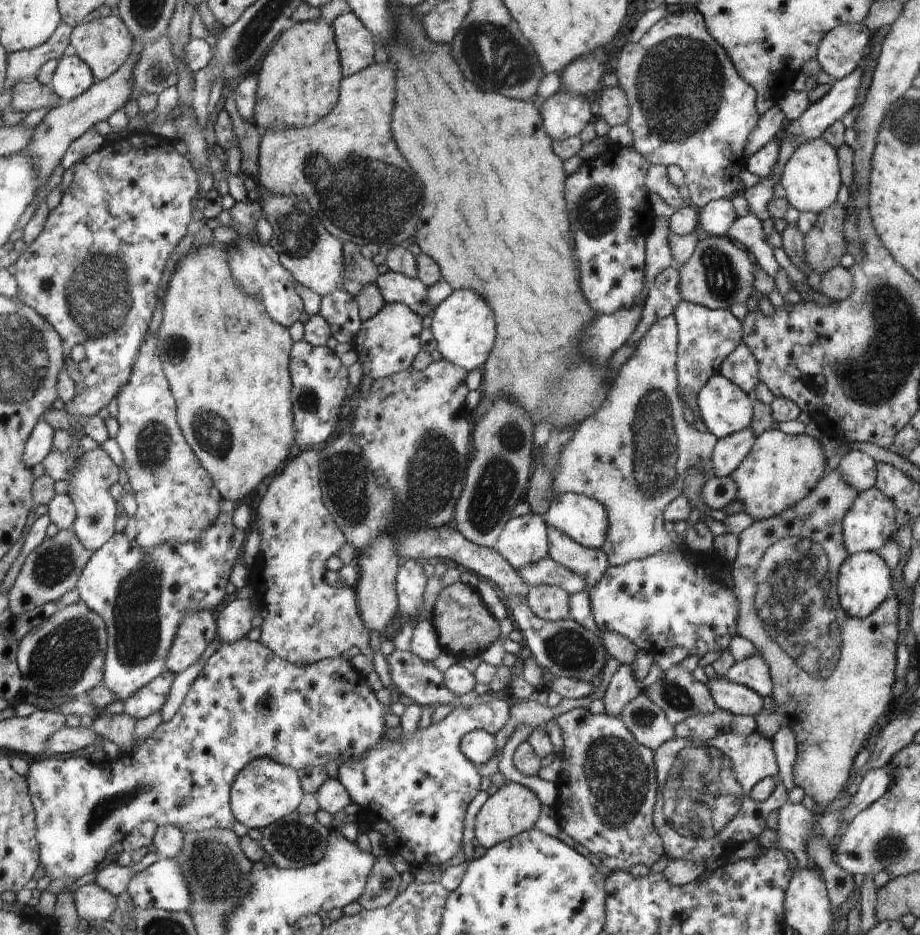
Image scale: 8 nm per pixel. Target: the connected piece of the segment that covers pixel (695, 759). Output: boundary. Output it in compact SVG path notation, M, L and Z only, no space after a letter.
M754 731L749 736L726 733L707 740L702 744L692 743L690 738L672 738L662 747L658 747L654 760L657 761L658 786L660 790L652 814L654 830L665 841L666 854L670 859L702 862L706 858L720 858L724 850L738 846L738 842L747 842L758 836L766 828L766 818L770 812L778 812L786 802L786 788L779 780L774 791L764 801L750 797L752 788L762 778L778 778L778 764L772 748L772 739Z

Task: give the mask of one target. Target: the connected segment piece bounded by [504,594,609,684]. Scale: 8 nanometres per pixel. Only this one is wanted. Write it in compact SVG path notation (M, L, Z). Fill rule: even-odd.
M514 594L504 601L515 628L521 631L524 644L530 648L535 661L548 672L552 672L552 676L576 678L588 684L601 677L609 660L602 636L592 634L571 618L558 621L542 620L530 610L524 598L518 598Z

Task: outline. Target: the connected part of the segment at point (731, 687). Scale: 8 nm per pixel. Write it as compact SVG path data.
M726 676L708 679L708 690L718 709L755 718L764 709L762 697L750 687L730 682Z

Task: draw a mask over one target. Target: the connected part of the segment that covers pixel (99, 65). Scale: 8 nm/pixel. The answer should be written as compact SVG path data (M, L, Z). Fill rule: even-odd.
M108 15L75 27L72 33L71 52L81 56L82 60L85 60L93 68L97 82L102 82L102 80L116 75L116 72L121 70L122 66L125 66L126 62L130 60L134 54L135 40L129 24L126 24L121 15Z

